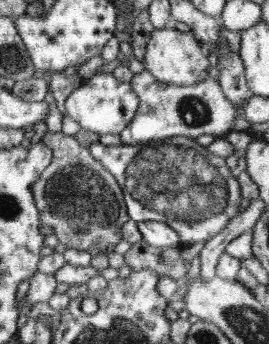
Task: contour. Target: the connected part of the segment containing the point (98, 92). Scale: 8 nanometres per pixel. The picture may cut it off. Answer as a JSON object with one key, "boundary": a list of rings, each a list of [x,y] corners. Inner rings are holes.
{"boundary":[[[101,73],[93,75],[89,80],[84,79],[80,86],[73,90],[65,101],[66,114],[78,122],[83,130],[95,132],[95,134],[120,134],[121,131],[133,120],[139,108],[139,97],[133,91],[130,83],[119,82],[112,73]]]}

